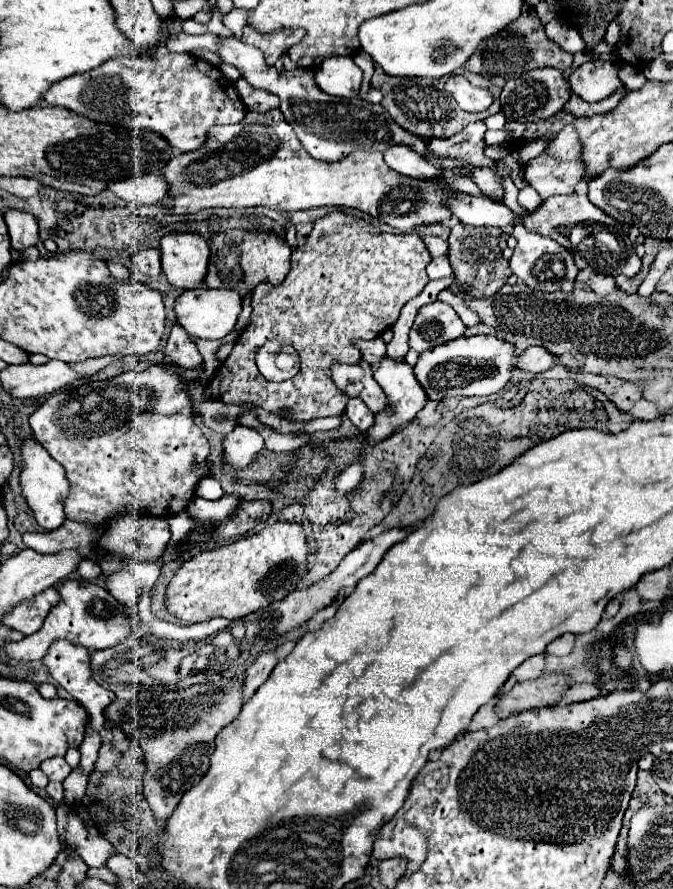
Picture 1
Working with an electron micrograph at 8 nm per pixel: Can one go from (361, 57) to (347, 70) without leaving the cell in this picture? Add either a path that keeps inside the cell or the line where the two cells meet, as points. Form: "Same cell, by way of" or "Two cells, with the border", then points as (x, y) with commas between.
Two cells, with the border (353, 56), (354, 62), (363, 71), (363, 81), (358, 96)

